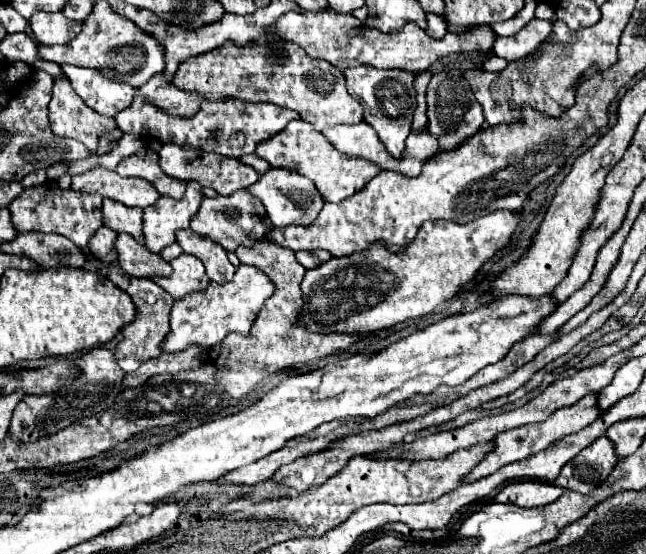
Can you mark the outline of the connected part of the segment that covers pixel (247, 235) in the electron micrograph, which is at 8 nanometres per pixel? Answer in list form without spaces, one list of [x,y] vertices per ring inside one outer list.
[[[241,189],[227,197],[215,197],[215,199],[205,197],[199,211],[193,215],[191,229],[201,237],[209,237],[223,249],[235,251],[237,245],[255,245],[261,237],[265,237],[271,229],[271,221],[267,217],[261,201],[253,199],[251,193]]]

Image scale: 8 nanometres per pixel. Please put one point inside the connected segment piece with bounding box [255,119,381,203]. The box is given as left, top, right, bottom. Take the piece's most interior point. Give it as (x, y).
(298, 147)

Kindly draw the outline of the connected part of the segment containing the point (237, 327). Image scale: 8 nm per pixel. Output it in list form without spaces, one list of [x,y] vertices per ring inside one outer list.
[[[241,263],[237,267],[237,273],[233,281],[229,283],[209,283],[205,291],[185,295],[183,299],[177,299],[171,311],[171,333],[165,339],[163,351],[175,353],[189,345],[201,345],[201,347],[215,347],[219,345],[227,333],[249,333],[253,325],[253,317],[261,311],[265,301],[275,293],[275,285],[265,273],[253,265]]]

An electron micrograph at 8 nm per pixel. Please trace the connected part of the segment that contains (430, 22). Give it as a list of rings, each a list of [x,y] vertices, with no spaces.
[[[427,13],[427,33],[435,39],[441,39],[447,31],[447,21],[445,17],[437,15],[437,13]]]

